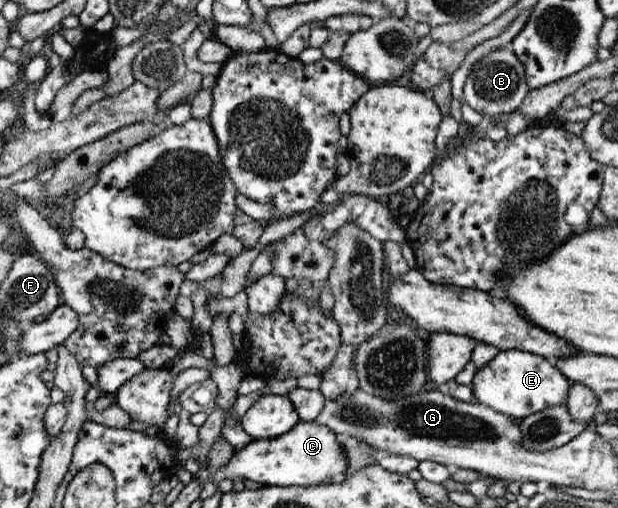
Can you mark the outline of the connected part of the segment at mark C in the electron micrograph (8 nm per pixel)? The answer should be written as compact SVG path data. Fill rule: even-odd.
M298 421L285 434L270 439L252 439L244 447L234 449L233 454L225 464L210 472L209 479L214 484L218 484L222 479L233 481L250 479L250 481L255 481L263 487L317 486L330 484L332 478L336 479L340 474L343 474L346 466L345 453L333 431L330 431L326 426L318 425L314 421Z

